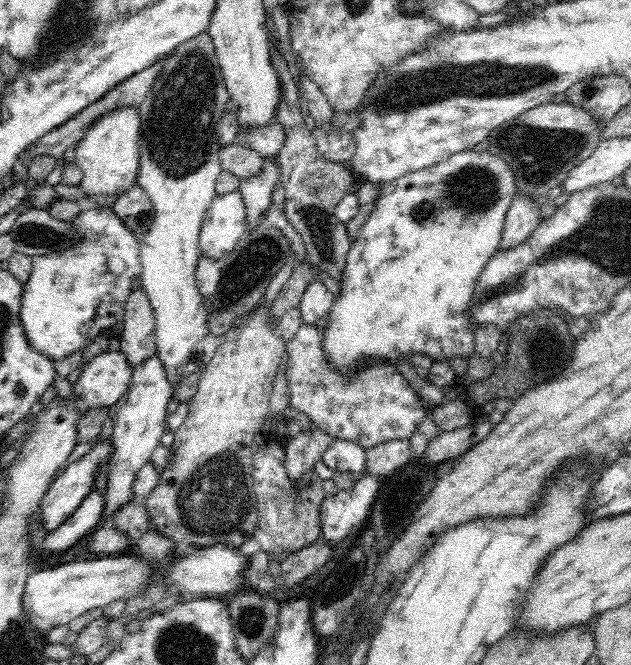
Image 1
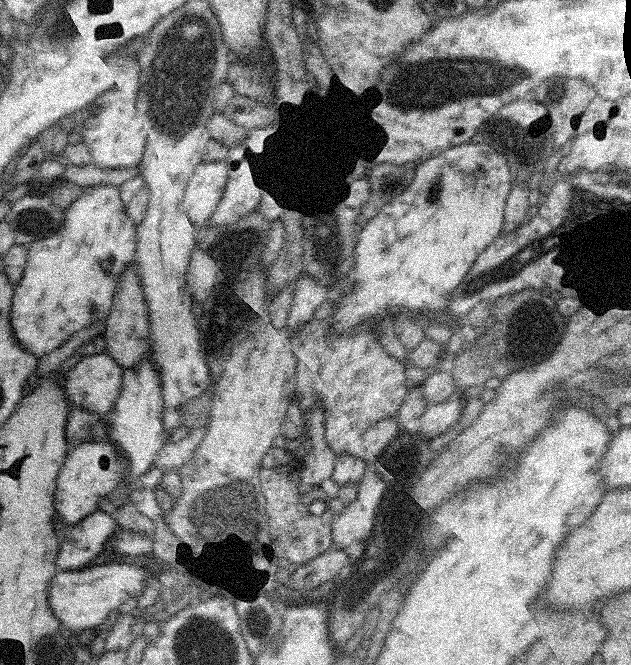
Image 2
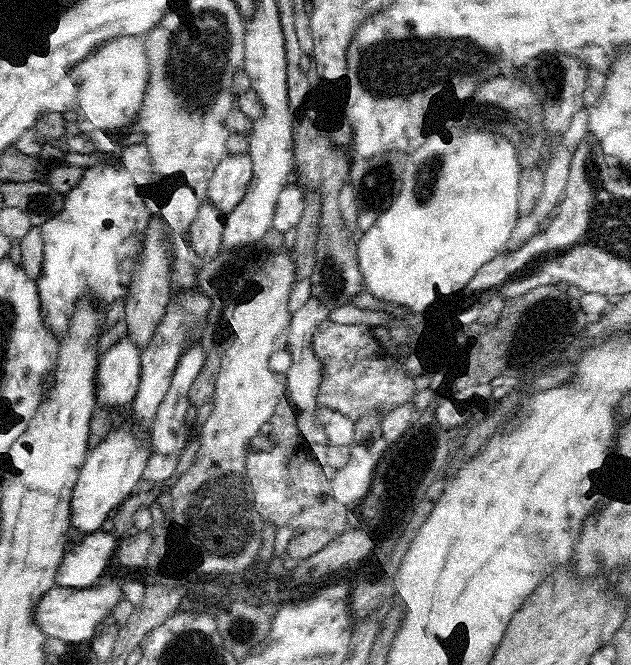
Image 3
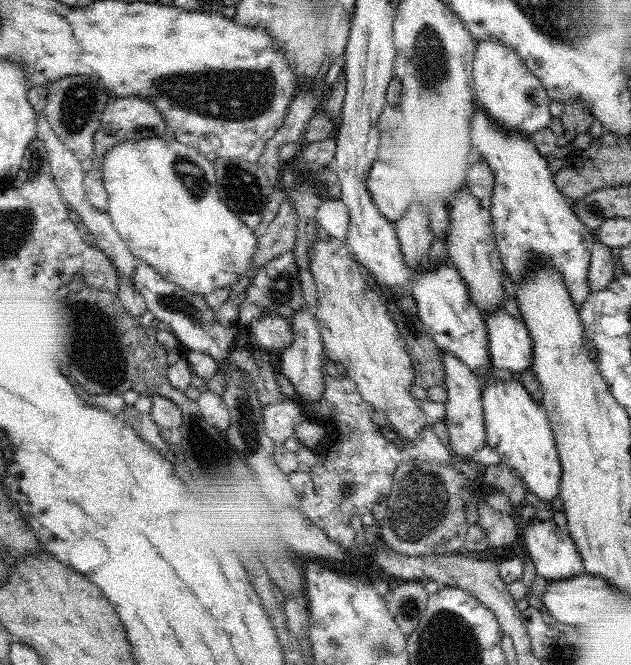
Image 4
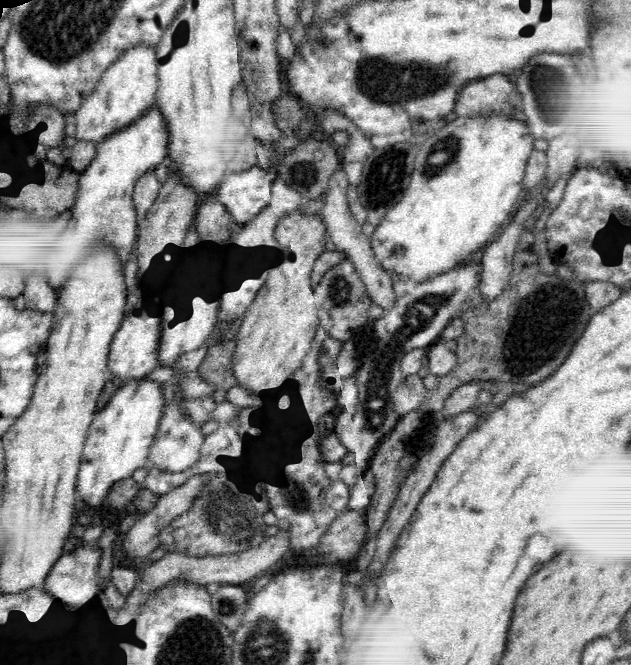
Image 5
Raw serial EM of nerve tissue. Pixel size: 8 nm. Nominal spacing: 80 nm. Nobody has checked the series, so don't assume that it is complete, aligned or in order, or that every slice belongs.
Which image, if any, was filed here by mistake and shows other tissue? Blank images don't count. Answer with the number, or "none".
none

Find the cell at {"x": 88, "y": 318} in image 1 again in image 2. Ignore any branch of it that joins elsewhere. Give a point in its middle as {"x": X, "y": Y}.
{"x": 71, "y": 278}

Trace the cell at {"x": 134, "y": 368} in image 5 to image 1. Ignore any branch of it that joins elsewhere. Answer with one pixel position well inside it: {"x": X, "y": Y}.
{"x": 104, "y": 380}

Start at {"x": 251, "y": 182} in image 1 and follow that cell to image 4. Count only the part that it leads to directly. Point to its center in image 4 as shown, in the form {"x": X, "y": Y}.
{"x": 369, "y": 51}

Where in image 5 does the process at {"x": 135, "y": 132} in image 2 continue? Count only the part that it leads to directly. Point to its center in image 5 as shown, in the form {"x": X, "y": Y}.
{"x": 129, "y": 89}

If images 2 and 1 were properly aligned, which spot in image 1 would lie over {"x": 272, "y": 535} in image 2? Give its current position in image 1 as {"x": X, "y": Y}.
{"x": 263, "y": 515}

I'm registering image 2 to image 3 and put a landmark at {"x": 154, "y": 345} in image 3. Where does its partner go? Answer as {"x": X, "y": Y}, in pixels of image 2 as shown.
{"x": 140, "y": 351}

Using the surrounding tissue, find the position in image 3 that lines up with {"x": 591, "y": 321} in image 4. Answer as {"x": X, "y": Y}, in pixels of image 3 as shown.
{"x": 46, "y": 334}

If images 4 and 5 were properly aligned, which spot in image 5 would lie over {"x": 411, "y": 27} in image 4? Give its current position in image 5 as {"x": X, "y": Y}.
{"x": 220, "y": 50}

